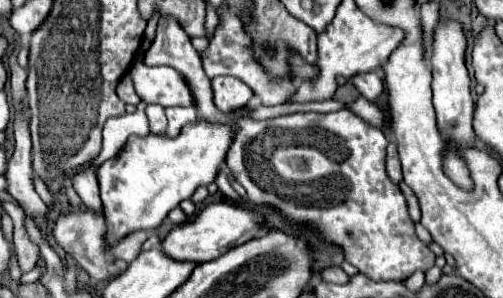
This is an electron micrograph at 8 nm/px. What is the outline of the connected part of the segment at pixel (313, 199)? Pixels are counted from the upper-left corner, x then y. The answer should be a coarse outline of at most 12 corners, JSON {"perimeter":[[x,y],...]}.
{"perimeter":[[168,16],[146,66],[184,76],[200,120],[236,126],[230,174],[376,282],[434,266],[386,138],[348,108],[218,112]]}

